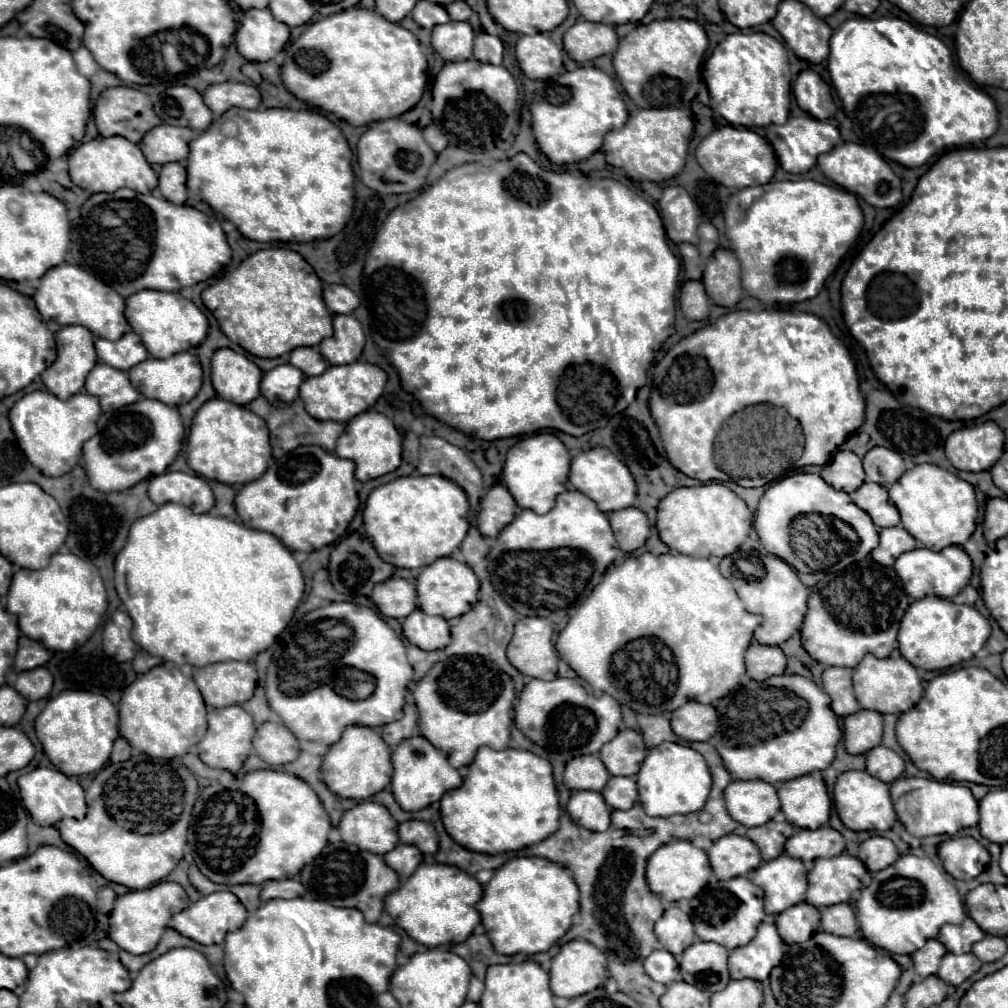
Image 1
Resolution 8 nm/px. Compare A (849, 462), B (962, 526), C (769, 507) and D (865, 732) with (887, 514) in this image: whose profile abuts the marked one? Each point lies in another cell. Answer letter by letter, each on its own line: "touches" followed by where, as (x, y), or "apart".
A: touches (858, 487)
B: touches (894, 505)
C: touches (864, 512)
D: apart

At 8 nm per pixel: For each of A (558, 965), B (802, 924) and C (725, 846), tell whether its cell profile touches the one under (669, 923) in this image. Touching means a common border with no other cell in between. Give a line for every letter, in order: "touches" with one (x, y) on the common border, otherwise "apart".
A: apart
B: apart
C: apart

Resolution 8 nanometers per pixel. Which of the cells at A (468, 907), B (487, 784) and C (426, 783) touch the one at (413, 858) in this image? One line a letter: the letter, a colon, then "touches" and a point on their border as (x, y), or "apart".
A: touches (413, 872)
B: apart
C: apart

